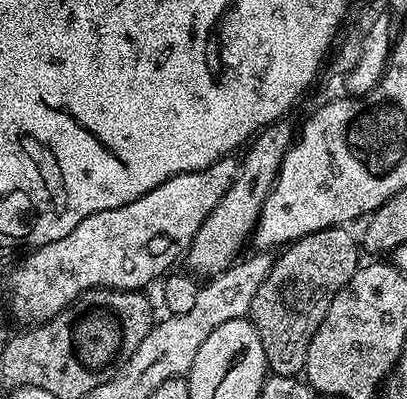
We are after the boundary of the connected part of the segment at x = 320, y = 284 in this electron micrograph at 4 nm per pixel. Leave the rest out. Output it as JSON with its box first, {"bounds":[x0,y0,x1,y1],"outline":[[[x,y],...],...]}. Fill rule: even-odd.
{"bounds":[250,225,361,377],"outline":[[[344,225],[327,227],[297,239],[294,243],[287,244],[275,256],[270,273],[266,281],[262,281],[258,293],[254,293],[250,318],[258,329],[258,337],[262,341],[262,353],[266,353],[268,369],[272,375],[296,377],[303,372],[306,365],[306,353],[310,349],[310,341],[318,325],[322,325],[336,294],[343,289],[346,281],[350,281],[350,277],[354,277],[356,268],[361,266],[361,244],[357,236],[355,239],[348,230],[349,228]]]}

